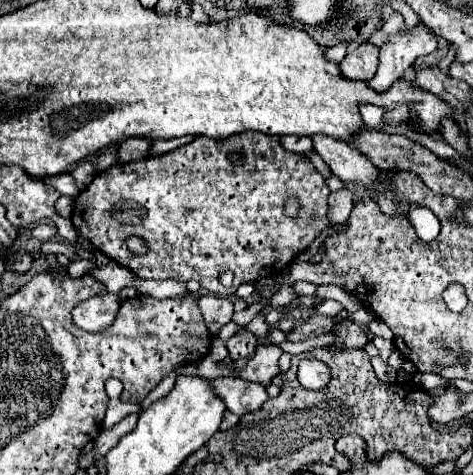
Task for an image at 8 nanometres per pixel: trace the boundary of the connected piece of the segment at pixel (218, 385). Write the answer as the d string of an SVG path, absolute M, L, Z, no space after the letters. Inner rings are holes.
M217 377L211 381L213 393L225 401L225 407L235 415L245 415L249 411L257 411L267 397L263 385L243 381L239 377Z

